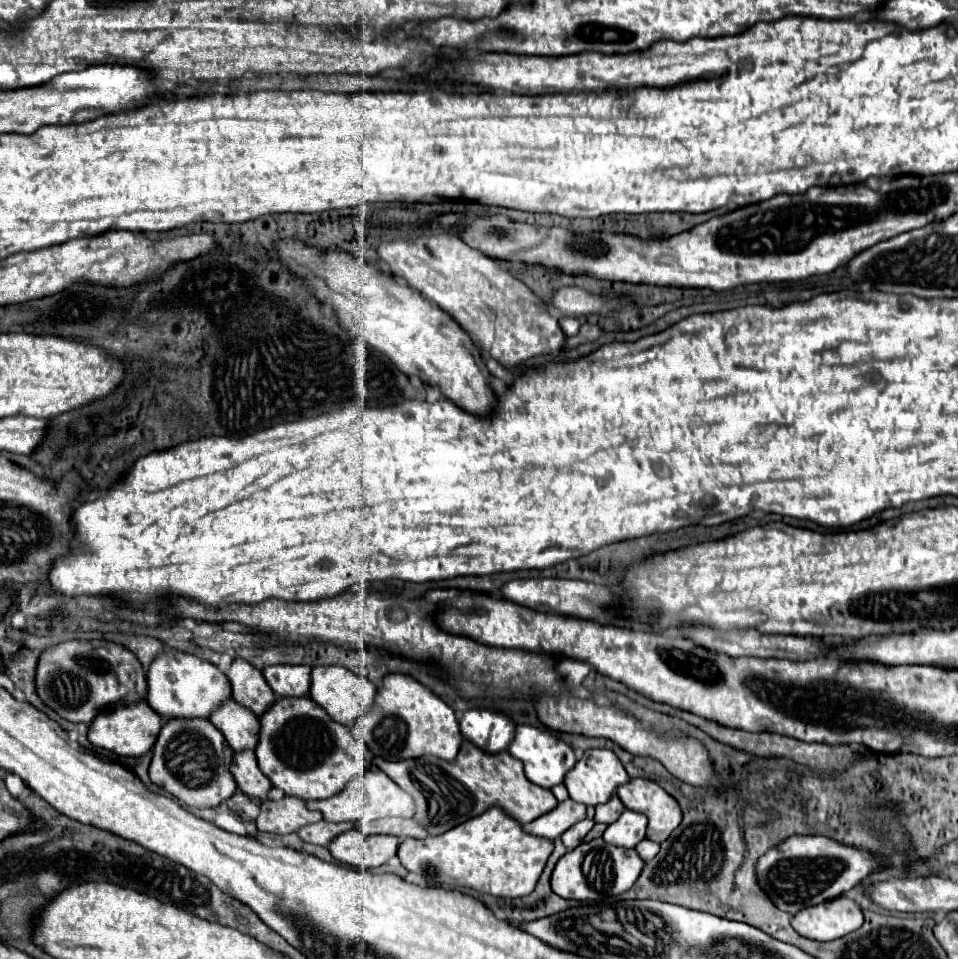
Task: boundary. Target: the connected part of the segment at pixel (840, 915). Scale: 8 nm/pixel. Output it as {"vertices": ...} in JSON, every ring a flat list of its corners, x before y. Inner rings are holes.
{"vertices":[[845,895,821,905,805,907,793,921,793,929,807,939,833,941,863,925,863,913,857,903]]}

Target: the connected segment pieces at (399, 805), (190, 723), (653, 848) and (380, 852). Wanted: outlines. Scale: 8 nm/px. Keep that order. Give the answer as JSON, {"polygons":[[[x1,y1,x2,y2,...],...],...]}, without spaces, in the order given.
{"polygons":[[[367,769,363,771,361,777,353,779,341,793,321,799,321,801,307,801,309,809,321,811,323,819,329,823,339,823,339,821,373,821,381,817,413,817,413,799,409,793,405,793,401,787,397,787,383,771,373,771]],[[169,719,153,745,149,777,155,785,167,789,189,807,217,807,237,791,229,773,233,753,227,753,227,741,209,719]],[[643,839,643,841,639,841,637,843,637,853,639,853,639,857,643,859,643,861,651,861,657,853,659,853,659,843,655,843,655,841,651,841,651,839]],[[351,829,339,835,331,845,331,855,341,861,361,869,371,869,387,863,393,855,397,855,401,839,393,835,361,835,357,829]]]}

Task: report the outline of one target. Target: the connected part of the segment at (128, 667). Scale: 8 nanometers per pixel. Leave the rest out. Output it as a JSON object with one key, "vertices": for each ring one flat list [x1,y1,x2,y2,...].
{"vertices":[[63,641,47,647,35,669,39,699,59,717,71,723,91,723,95,715,117,703,133,703,145,697,147,681,139,659,113,641]]}

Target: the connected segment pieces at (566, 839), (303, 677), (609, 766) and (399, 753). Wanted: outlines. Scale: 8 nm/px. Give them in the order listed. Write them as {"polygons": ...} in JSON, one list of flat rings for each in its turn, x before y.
{"polygons":[[[583,819,583,821,579,821,579,823,575,823,573,827,569,827,569,831,565,831,563,835,561,835,561,841,563,841,563,845,571,851,571,849,575,849,577,845,581,845,583,843,583,839,585,839,585,835,591,831,591,827,593,827,595,823,591,821,591,819]],[[269,665,263,669,269,687,281,697,309,695,311,667,309,665]],[[587,749,575,767,565,775,563,785,569,797,583,805,601,805,615,789,629,781,617,755,609,749]],[[387,675,383,679,383,687,377,691,371,711,363,713,351,731,357,739,363,739,365,747,373,755,387,761,415,759,423,755,453,761,463,743,453,709,433,695,425,685,407,675]]]}

